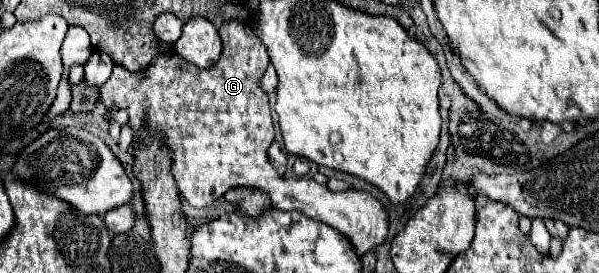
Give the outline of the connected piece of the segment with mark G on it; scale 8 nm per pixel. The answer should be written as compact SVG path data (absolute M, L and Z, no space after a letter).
M230 21L223 25L218 33L224 43L220 61L210 69L194 67L192 63L184 61L180 55L158 55L152 65L146 69L146 73L132 73L124 69L122 65L116 65L110 79L100 89L100 99L106 109L124 109L128 113L128 125L134 131L134 143L130 147L130 153L140 145L140 131L148 129L152 133L158 133L164 139L166 151L172 159L172 175L176 179L180 197L186 199L192 207L206 207L220 199L228 189L232 187L256 187L262 191L268 191L272 205L282 211L300 211L306 217L326 223L344 237L348 237L354 251L362 257L370 249L376 249L380 243L384 243L388 233L388 215L384 213L382 205L368 193L360 191L342 191L332 193L324 185L318 185L314 179L302 177L302 179L284 179L276 173L276 169L270 163L268 147L274 141L274 121L272 111L268 103L268 93L260 87L260 79L270 63L268 53L262 45L262 41L254 35L249 25L240 25L236 21Z

